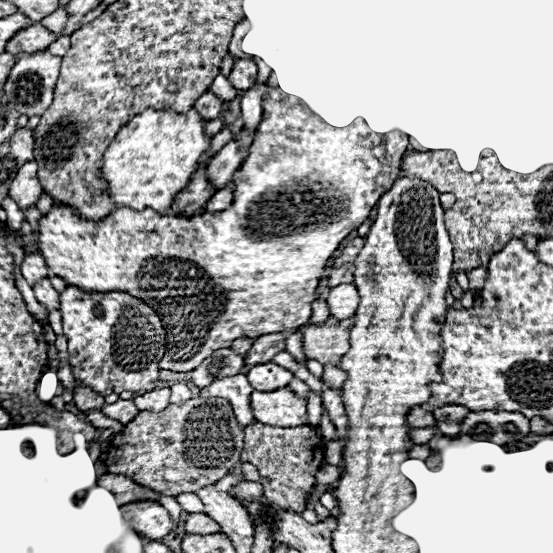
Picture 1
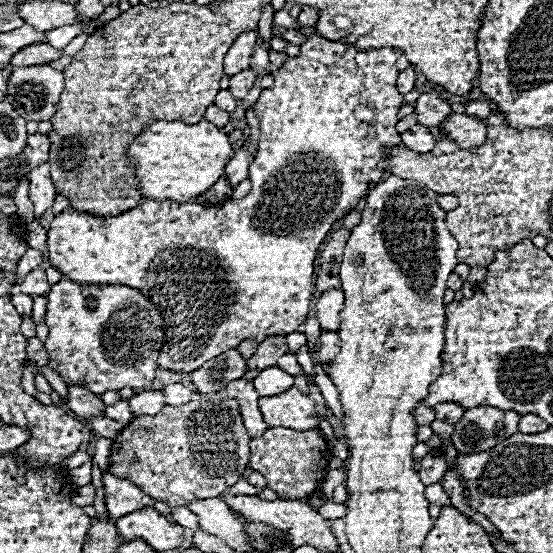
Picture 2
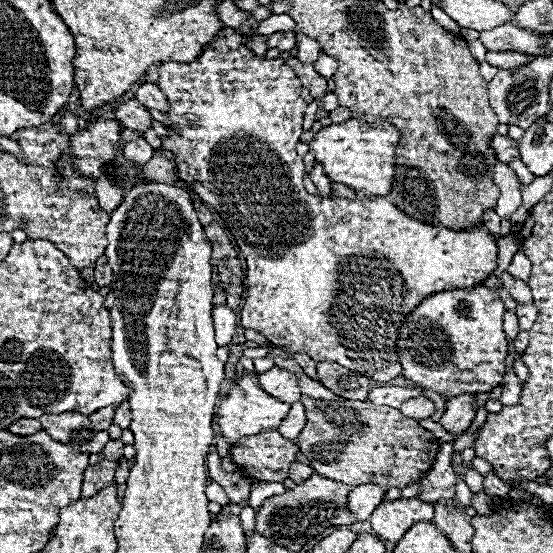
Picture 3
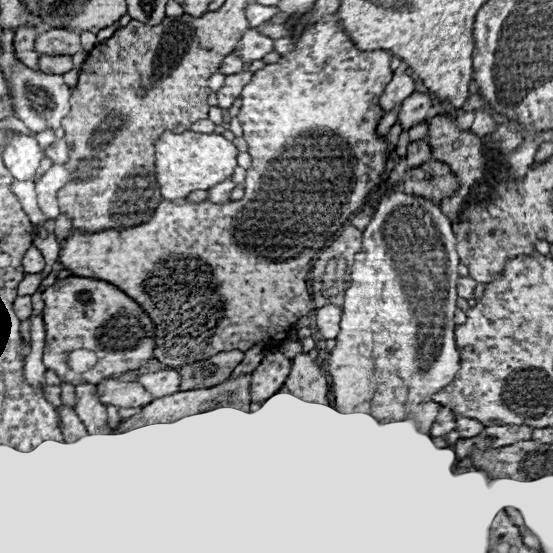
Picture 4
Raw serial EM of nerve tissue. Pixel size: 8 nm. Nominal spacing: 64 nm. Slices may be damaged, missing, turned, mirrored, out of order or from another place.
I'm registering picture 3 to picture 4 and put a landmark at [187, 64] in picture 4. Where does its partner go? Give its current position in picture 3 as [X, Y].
[358, 50]

